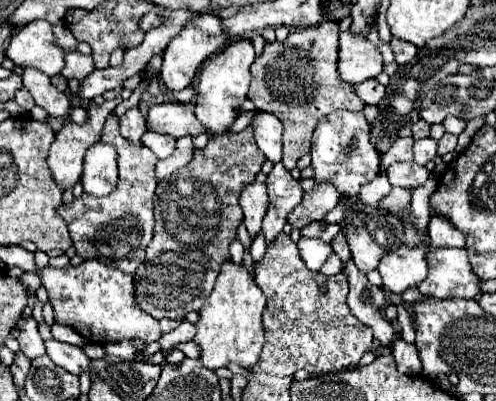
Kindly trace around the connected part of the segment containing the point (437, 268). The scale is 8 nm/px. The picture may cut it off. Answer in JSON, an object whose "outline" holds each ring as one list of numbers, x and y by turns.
{"outline":[[428,247,426,251,426,261,428,261,428,277,420,283,420,291,428,297,438,297,438,299,452,299,452,297,462,297,462,299,476,299,480,295,480,277,472,273,468,255,464,249,436,249,432,251]]}

